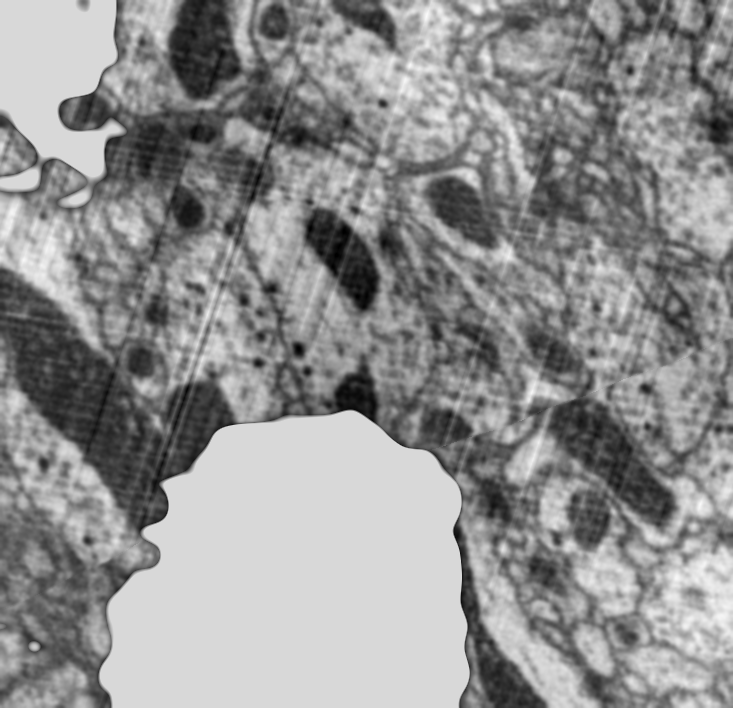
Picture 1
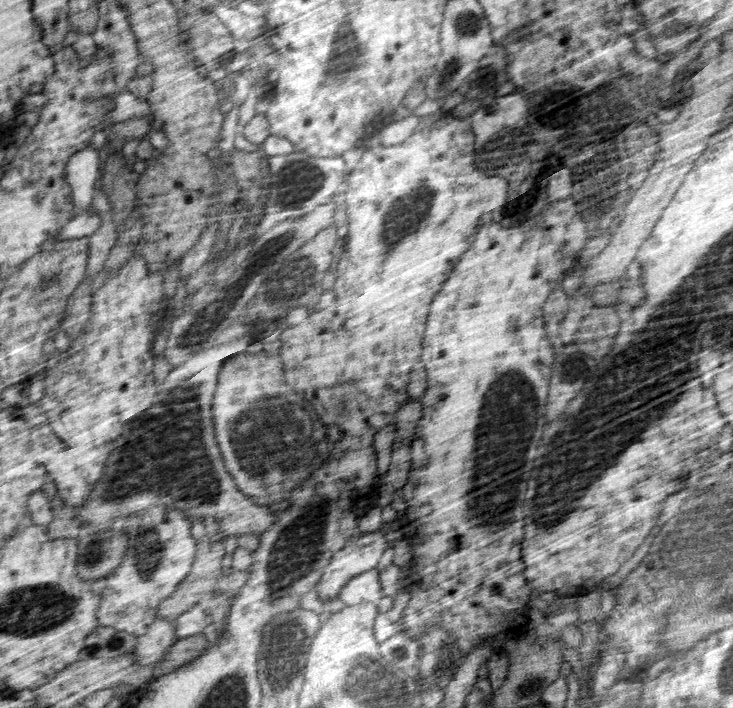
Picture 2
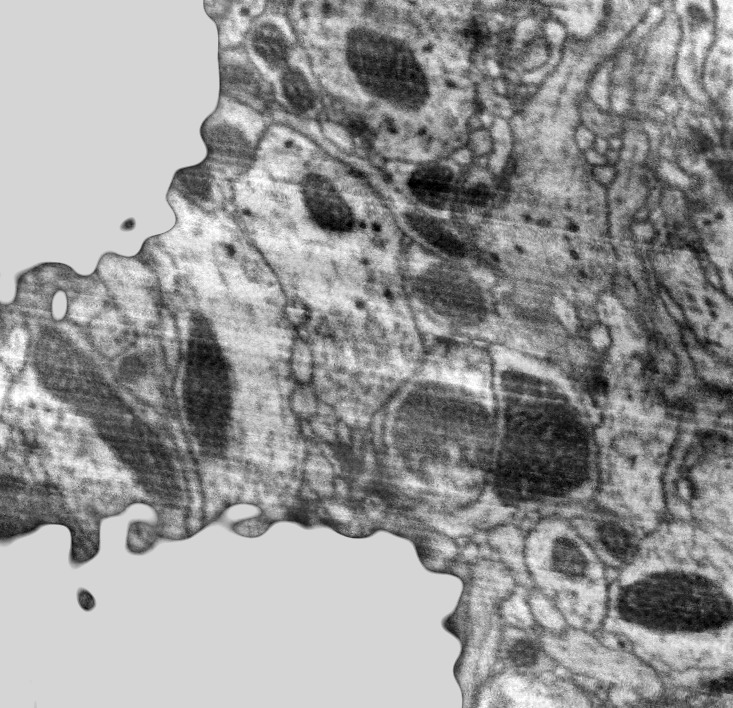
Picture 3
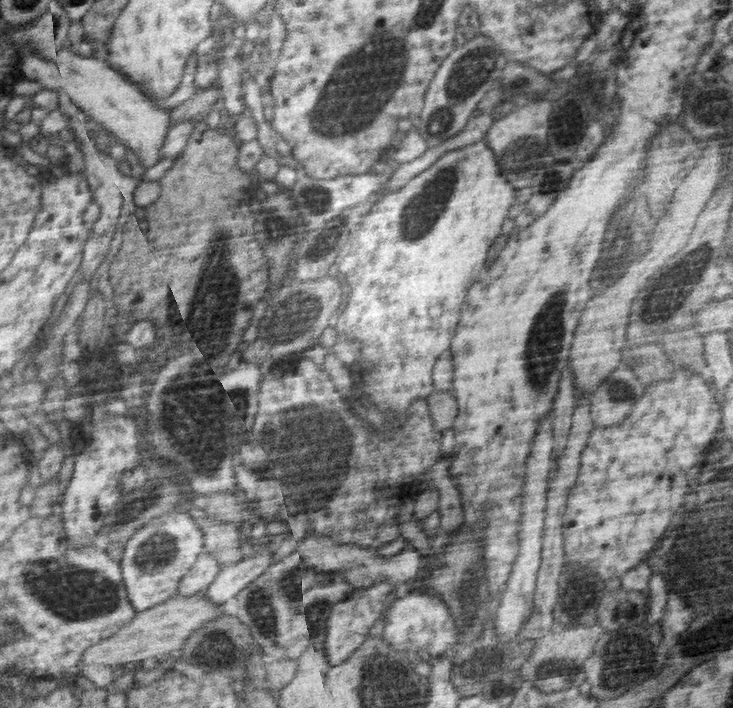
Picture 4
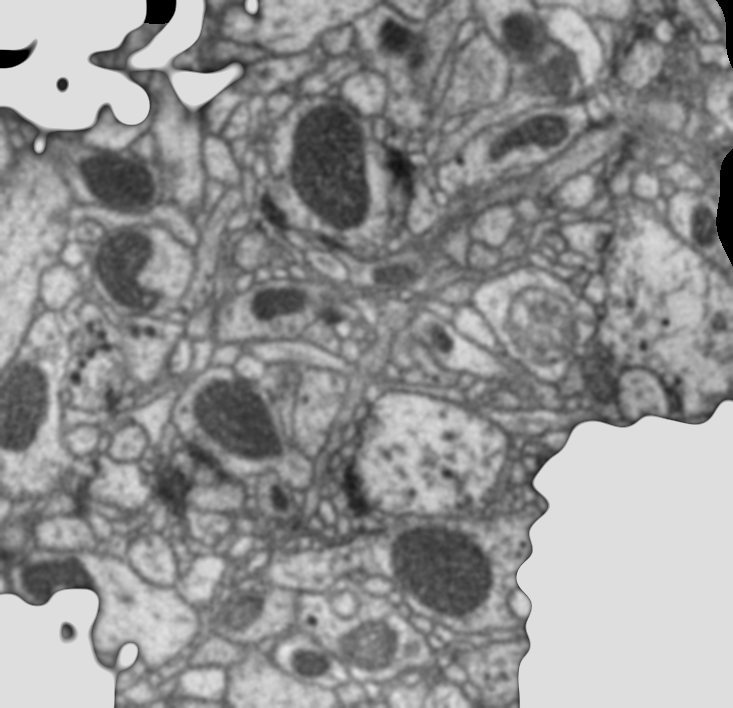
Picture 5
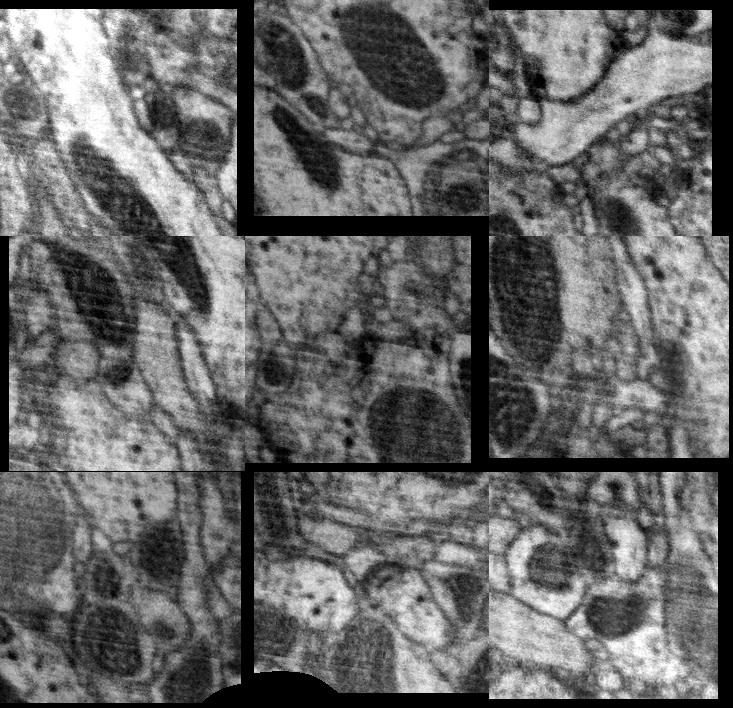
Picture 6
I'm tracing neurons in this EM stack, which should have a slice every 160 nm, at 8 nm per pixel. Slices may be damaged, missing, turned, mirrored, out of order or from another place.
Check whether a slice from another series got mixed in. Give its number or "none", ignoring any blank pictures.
5

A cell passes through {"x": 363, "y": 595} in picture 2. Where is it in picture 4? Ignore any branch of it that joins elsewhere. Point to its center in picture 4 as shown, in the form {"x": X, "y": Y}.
{"x": 420, "y": 622}

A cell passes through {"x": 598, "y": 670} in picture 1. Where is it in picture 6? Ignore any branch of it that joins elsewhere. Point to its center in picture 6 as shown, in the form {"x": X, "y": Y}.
{"x": 491, "y": 568}

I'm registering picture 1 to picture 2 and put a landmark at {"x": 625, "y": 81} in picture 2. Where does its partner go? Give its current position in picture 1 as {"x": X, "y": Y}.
{"x": 106, "y": 94}

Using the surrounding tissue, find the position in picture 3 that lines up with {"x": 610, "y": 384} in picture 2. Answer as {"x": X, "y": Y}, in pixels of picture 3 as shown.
{"x": 109, "y": 376}

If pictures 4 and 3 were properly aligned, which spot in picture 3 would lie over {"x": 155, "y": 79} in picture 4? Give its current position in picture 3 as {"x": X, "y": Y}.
{"x": 585, "y": 60}

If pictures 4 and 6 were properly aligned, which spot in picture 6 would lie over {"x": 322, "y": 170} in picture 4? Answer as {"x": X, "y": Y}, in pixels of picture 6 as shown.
{"x": 427, "y": 131}

